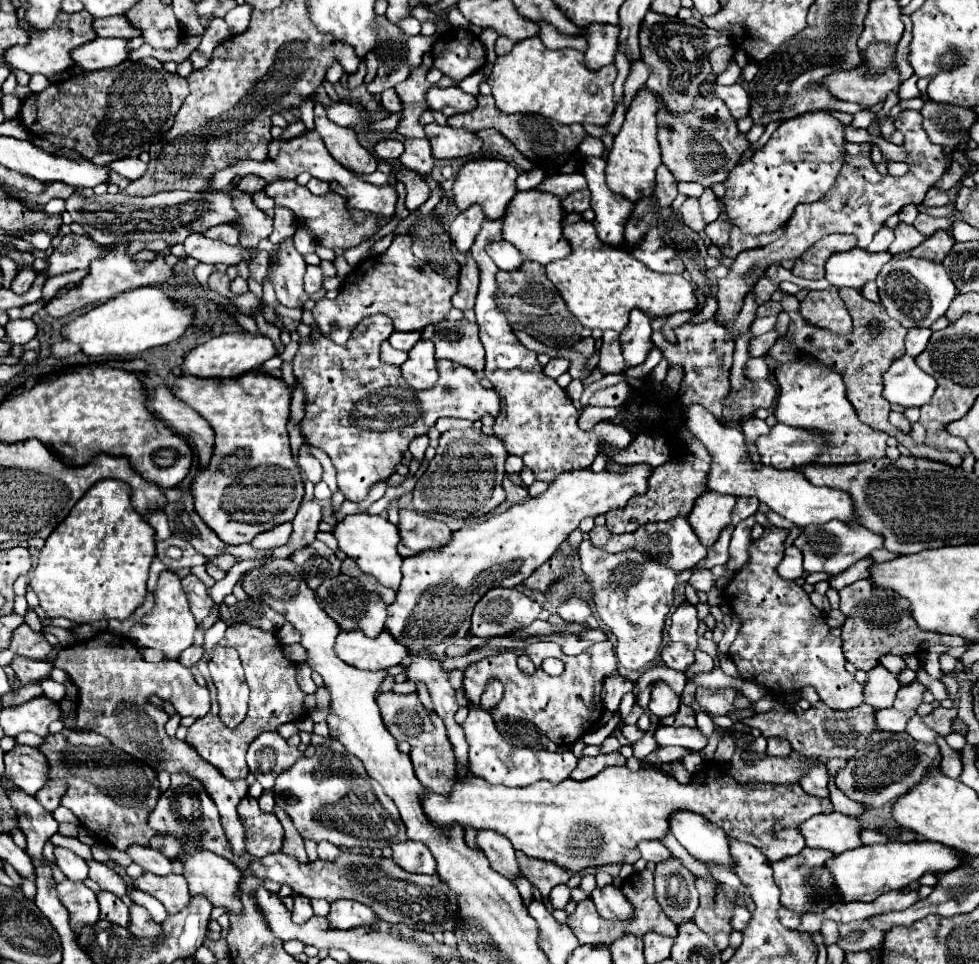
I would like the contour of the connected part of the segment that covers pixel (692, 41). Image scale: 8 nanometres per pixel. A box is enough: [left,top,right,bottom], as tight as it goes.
[640,12,730,114]

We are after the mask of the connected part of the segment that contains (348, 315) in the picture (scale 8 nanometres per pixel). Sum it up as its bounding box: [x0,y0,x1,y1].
[312,234,458,344]

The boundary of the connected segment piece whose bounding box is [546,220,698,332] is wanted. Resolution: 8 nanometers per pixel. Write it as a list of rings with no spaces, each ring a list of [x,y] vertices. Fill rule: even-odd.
[[[580,220],[576,224],[564,224],[562,230],[572,252],[564,260],[546,264],[546,276],[558,288],[566,306],[584,328],[622,332],[632,308],[640,308],[652,318],[698,308],[694,286],[682,274],[652,272],[642,262],[636,262],[626,250],[604,244],[596,236],[592,222]]]

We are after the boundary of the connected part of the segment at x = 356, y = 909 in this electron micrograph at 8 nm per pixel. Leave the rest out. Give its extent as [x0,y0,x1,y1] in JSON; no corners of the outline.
[324,900,376,930]

